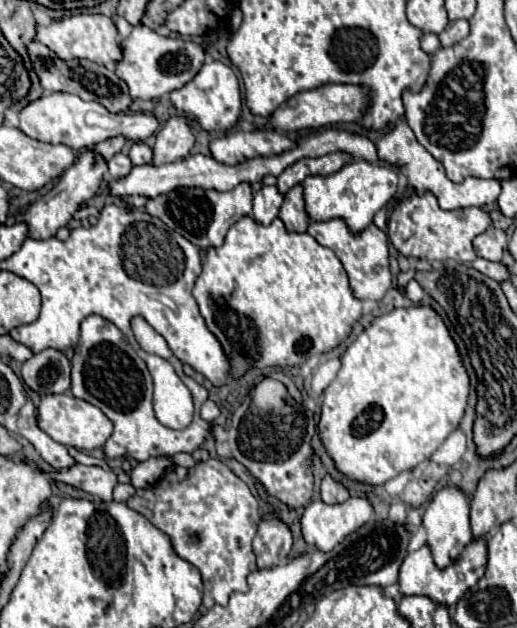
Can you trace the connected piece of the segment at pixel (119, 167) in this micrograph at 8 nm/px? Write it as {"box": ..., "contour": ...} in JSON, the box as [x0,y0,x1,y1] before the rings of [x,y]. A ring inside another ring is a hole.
{"box":[107,152,133,180],"contour":[[[119,152],[119,154],[115,154],[115,156],[109,160],[107,178],[117,180],[119,176],[127,176],[127,172],[131,172],[131,168],[133,168],[133,164],[131,164],[129,156],[123,154],[123,152]]]}

